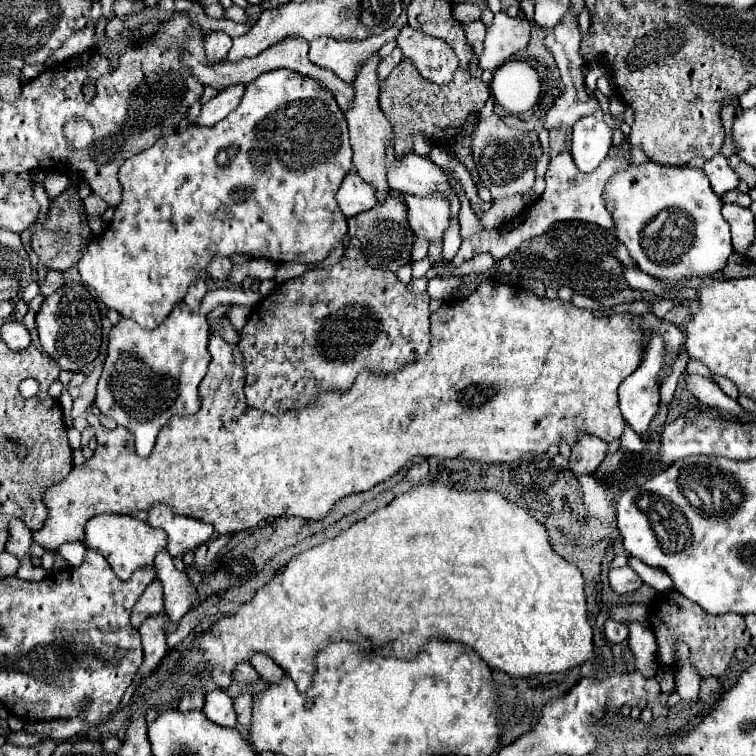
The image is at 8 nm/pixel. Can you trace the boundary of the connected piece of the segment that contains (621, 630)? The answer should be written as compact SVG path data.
M607 619L607 623L605 623L605 637L611 643L625 643L627 637L629 637L629 629L623 623Z

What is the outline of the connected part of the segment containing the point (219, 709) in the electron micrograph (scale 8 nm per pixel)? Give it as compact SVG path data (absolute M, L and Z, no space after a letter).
M211 689L205 695L205 705L203 713L207 715L209 721L221 725L221 727L235 727L235 711L233 711L233 701L223 689Z

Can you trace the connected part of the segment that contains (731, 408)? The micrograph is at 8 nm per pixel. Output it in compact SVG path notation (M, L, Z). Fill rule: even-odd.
M687 373L687 375L685 375L685 383L687 383L689 393L691 393L695 399L699 399L703 405L707 405L707 407L717 407L717 409L727 411L727 413L731 413L731 415L735 415L735 417L737 417L739 413L743 413L743 409L739 407L739 403L733 401L733 399L729 399L729 397L719 389L719 385L715 385L711 379L701 377L701 375Z

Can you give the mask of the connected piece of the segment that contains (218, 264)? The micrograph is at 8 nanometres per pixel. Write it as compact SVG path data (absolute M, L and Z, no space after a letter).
M215 255L213 259L211 259L211 263L207 265L207 273L213 277L213 279L225 279L227 275L229 275L229 271L231 271L231 261L227 259L227 257L219 257L219 255Z

